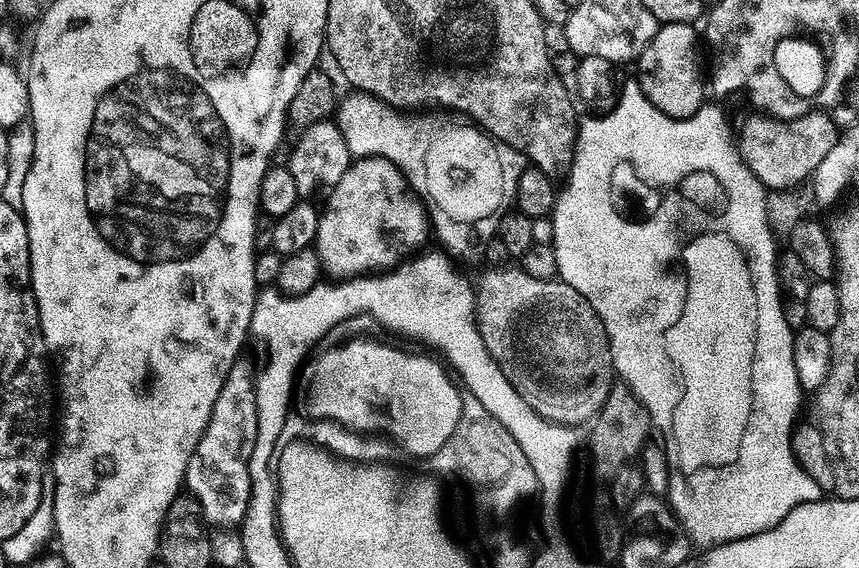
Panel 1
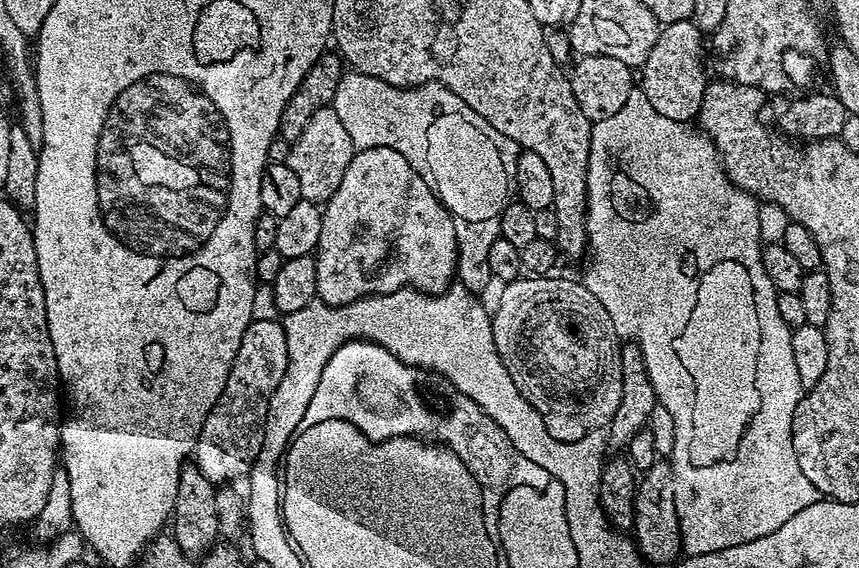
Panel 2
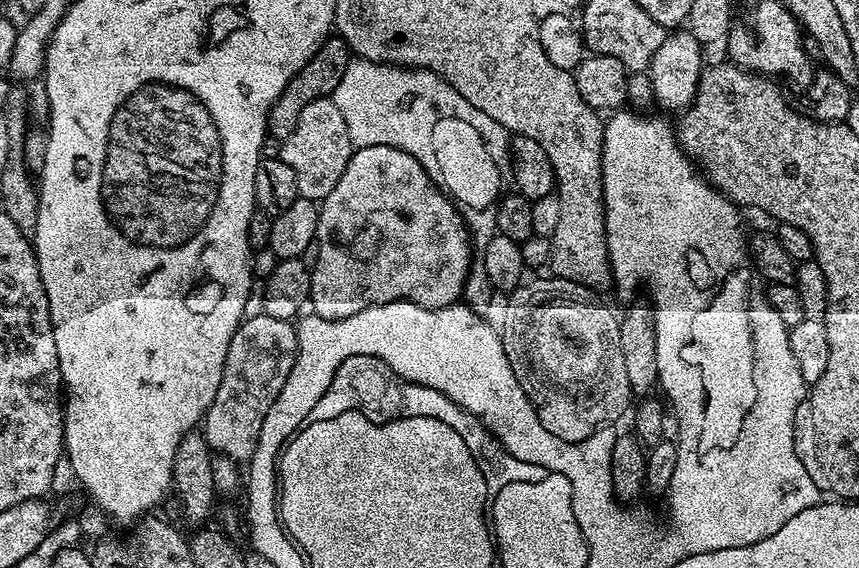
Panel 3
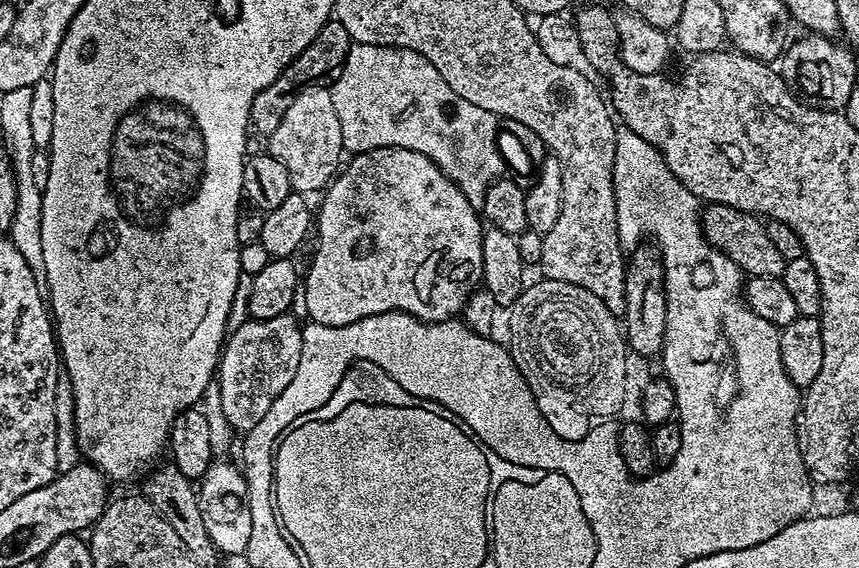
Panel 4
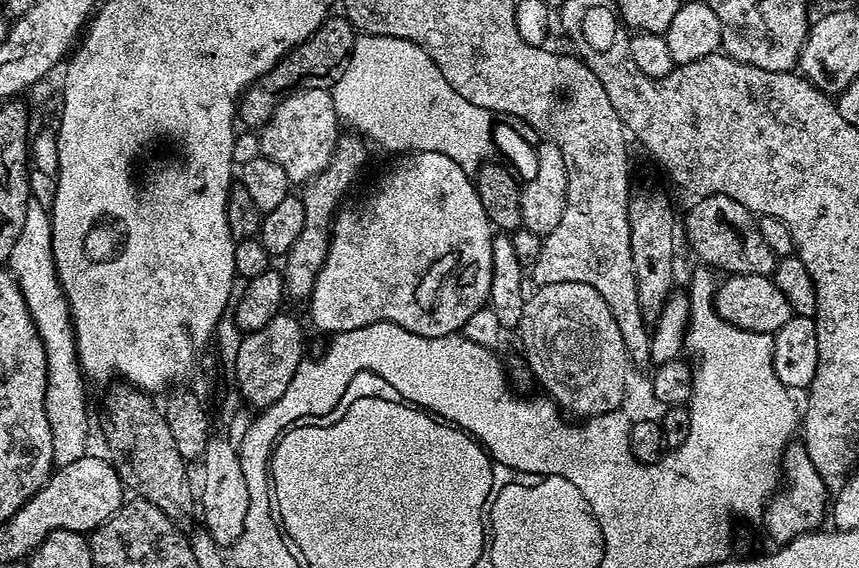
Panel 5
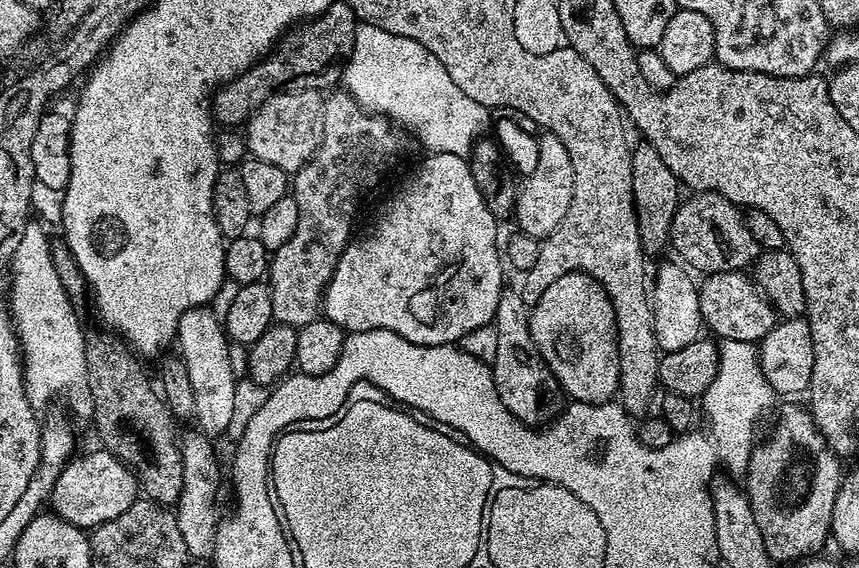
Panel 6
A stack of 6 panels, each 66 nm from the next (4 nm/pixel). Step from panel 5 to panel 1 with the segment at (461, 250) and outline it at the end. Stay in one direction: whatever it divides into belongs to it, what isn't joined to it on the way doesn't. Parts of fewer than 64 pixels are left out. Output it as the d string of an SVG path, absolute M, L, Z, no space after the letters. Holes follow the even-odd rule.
M381 156L353 159L325 200L314 250L320 255L321 269L338 276L332 278L360 278L391 269L401 259L400 240L408 244L424 244L428 236L430 240L430 217L424 201L409 191L400 168Z

